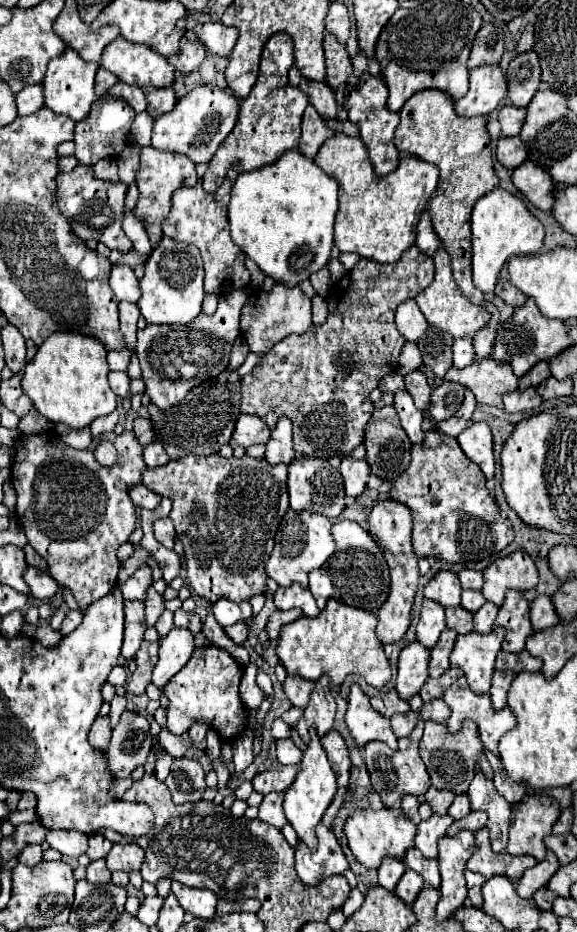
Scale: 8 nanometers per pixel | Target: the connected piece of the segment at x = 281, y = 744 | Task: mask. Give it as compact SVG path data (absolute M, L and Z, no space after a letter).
M288 738L288 740L276 740L276 754L280 764L300 764L302 752L300 748Z

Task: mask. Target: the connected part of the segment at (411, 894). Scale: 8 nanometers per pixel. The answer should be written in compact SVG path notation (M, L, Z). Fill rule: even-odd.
M408 870L408 872L404 872L404 876L400 878L394 894L396 894L398 898L402 898L408 906L412 906L414 900L416 900L416 896L418 896L418 892L420 892L422 888L424 888L422 876L416 874L416 872L412 872L412 870Z

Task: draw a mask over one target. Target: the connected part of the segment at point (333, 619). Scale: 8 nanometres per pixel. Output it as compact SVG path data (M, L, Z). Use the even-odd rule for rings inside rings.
M328 600L326 608L320 612L318 618L302 616L302 618L294 620L292 624L286 624L282 628L276 654L288 674L300 676L304 680L318 680L322 674L328 674L332 678L332 682L336 686L340 686L348 674L360 674L370 686L380 690L392 678L390 662L384 656L382 642L376 638L376 616L372 612L364 612L360 608L350 608L338 600Z

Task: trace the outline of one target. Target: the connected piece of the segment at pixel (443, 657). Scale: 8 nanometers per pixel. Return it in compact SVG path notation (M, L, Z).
M448 628L440 634L438 644L436 644L434 650L430 652L430 676L432 676L432 678L442 676L442 674L450 668L448 658L450 658L450 652L452 652L452 648L454 648L456 636L458 636L458 634L450 632Z

